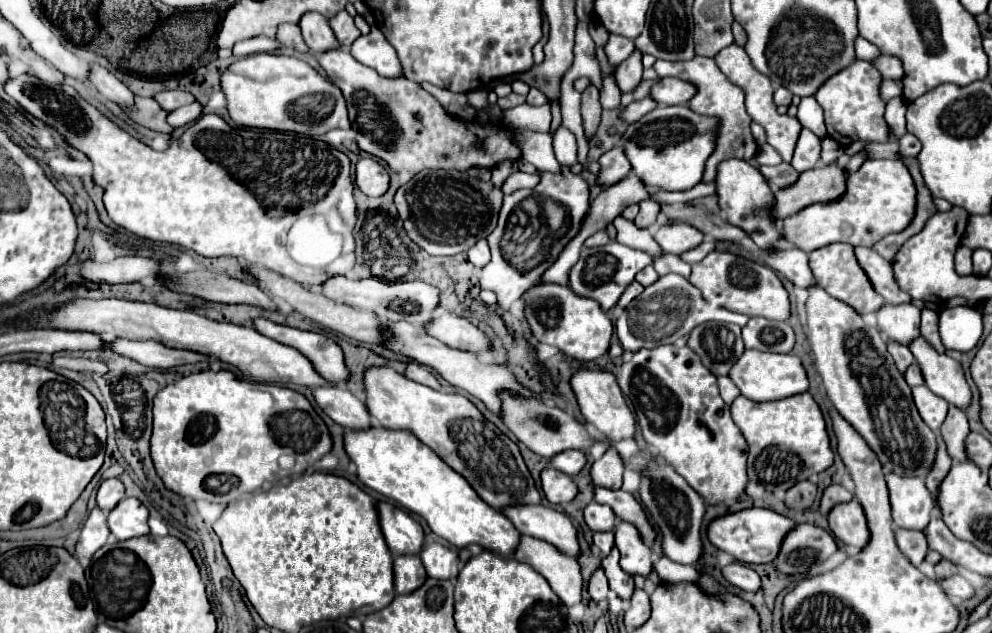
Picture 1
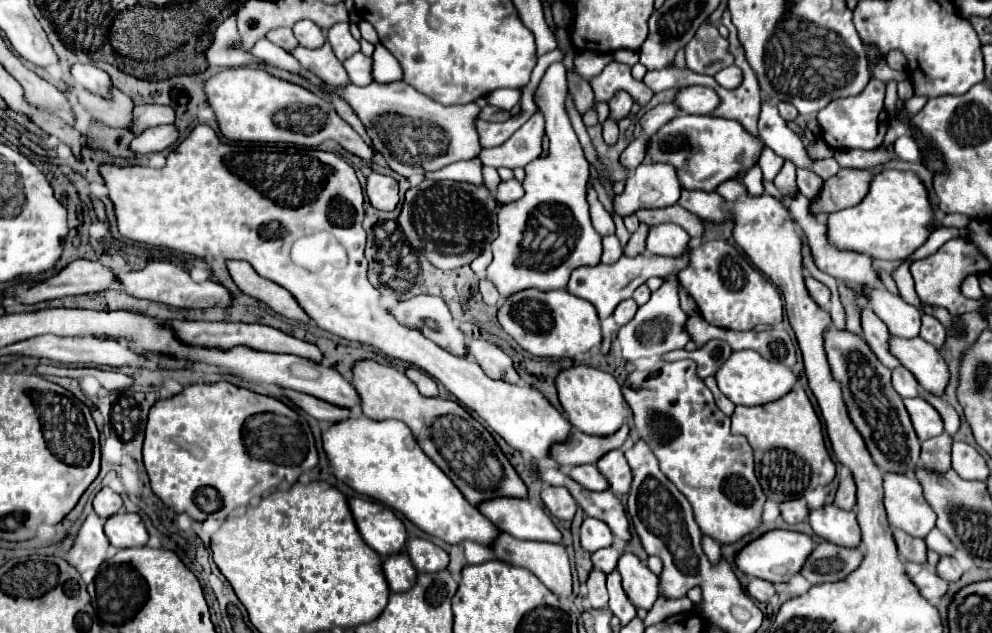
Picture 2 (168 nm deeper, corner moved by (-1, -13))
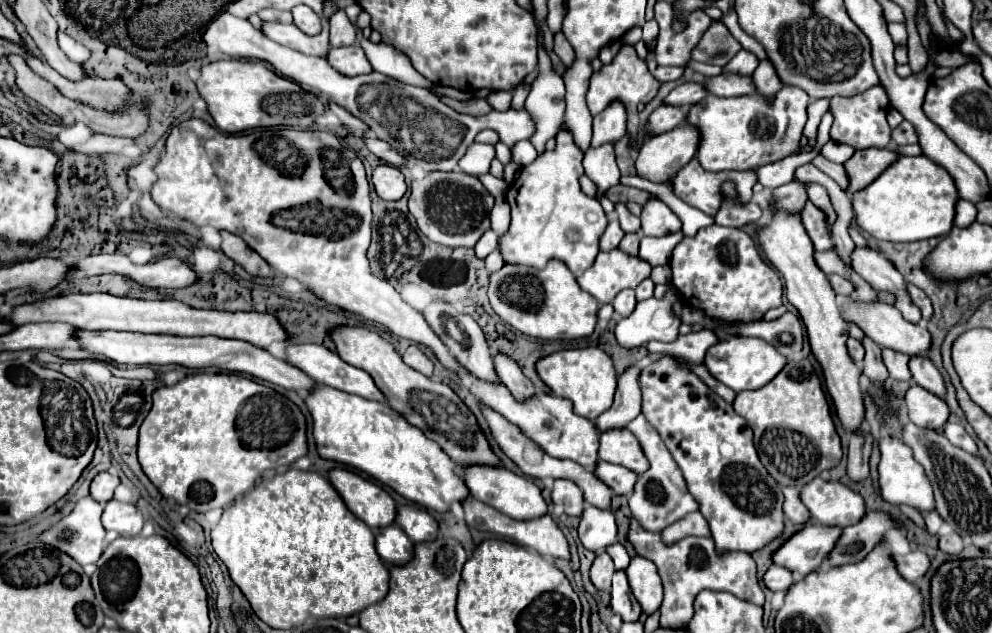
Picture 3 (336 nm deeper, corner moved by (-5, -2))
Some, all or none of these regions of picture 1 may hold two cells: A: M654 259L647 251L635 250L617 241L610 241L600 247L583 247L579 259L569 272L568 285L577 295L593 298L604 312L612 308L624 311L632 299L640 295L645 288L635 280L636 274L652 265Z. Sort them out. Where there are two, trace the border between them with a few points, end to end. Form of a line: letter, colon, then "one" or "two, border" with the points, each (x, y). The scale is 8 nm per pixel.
A: two, border (634, 280), (621, 294), (616, 302), (616, 307)

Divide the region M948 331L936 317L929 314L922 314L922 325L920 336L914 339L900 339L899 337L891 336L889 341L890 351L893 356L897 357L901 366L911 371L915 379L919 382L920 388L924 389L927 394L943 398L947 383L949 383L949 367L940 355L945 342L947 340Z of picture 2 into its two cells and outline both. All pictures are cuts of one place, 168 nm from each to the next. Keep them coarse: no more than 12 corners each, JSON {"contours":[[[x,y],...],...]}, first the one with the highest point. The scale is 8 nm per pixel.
{"contours":[[[922,314],[920,337],[942,350],[948,331],[936,317]],[[891,336],[890,351],[927,394],[943,398],[949,367],[917,336]]]}

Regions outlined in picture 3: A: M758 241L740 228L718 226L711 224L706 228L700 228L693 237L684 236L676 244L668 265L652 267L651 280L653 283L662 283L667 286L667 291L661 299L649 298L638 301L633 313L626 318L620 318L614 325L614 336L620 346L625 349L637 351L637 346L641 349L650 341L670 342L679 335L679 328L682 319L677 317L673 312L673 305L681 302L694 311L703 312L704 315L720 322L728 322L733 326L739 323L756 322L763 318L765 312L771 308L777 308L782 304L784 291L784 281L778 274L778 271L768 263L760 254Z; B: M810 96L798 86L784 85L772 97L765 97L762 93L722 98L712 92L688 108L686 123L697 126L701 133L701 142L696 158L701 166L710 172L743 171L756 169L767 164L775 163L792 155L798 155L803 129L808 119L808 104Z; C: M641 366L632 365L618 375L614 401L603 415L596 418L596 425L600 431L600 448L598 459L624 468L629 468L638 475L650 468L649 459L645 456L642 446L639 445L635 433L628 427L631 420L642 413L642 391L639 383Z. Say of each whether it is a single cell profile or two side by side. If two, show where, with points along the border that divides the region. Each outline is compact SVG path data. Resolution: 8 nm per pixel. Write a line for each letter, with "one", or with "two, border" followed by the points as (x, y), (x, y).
A: two, border (668, 265), (668, 277), (671, 288), (679, 300)
B: one
C: two, border (627, 427), (608, 428), (600, 433)

